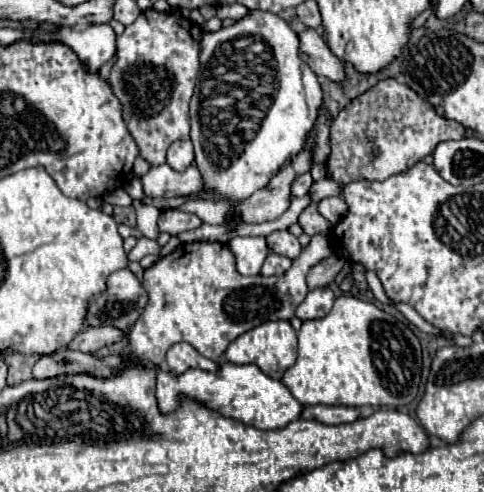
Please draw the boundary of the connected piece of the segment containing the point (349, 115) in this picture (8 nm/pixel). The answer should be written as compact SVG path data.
M387 79L353 99L331 123L331 157L327 171L333 181L341 181L343 185L353 179L381 181L413 167L413 163L431 155L439 143L459 141L463 137L465 127L441 119L415 91L395 79Z

